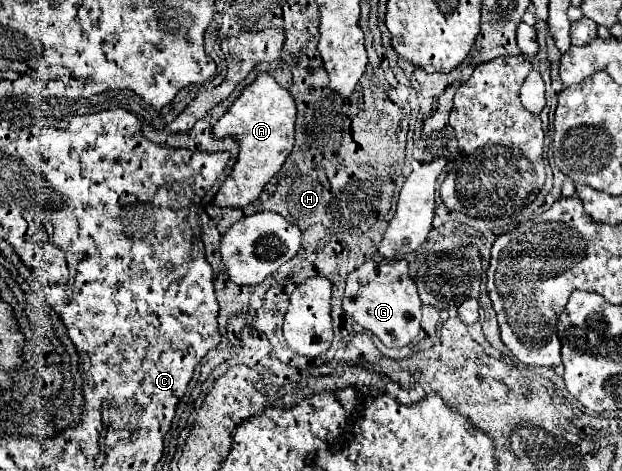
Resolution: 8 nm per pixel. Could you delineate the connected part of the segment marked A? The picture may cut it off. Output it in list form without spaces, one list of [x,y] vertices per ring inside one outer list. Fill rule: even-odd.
[[[261,73],[249,87],[243,89],[233,107],[213,125],[215,137],[235,137],[239,143],[237,163],[213,197],[213,205],[245,207],[259,197],[265,183],[279,173],[281,165],[291,153],[295,137],[295,115],[297,109],[293,97],[289,97],[289,91],[281,89],[281,85],[277,85],[277,81],[273,81],[273,77],[267,73]]]

